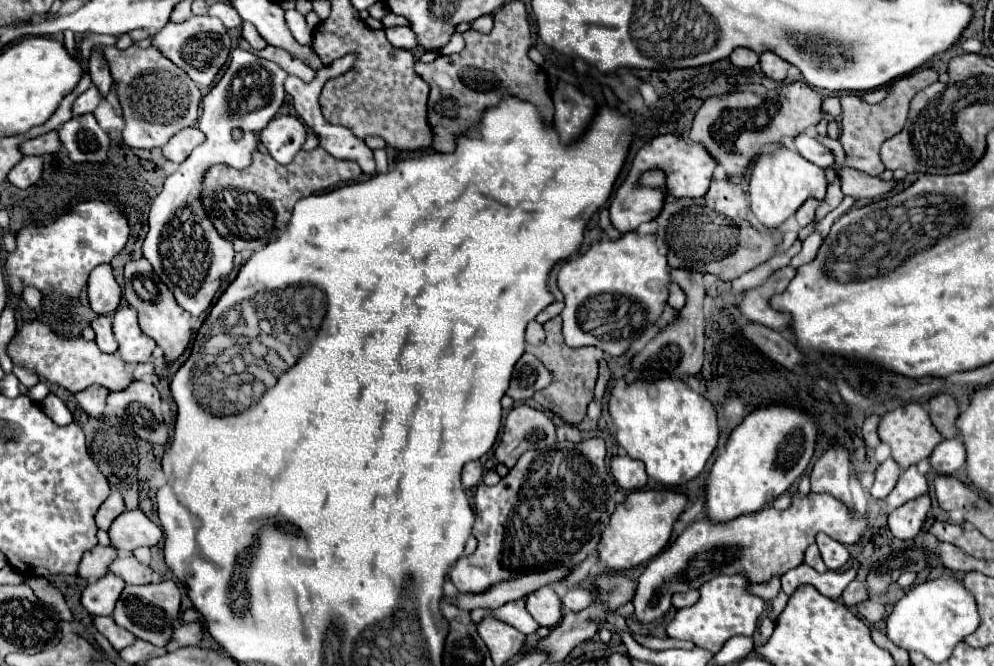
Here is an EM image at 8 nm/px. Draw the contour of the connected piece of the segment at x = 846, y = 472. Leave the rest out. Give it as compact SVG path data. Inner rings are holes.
M830 447L810 471L812 493L830 493L840 499L852 513L854 501L850 493L850 469L848 453L842 447Z

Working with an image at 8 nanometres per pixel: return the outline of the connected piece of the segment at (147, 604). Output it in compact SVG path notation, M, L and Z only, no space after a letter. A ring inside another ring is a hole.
M164 579L160 583L148 583L148 585L126 585L112 617L120 627L128 629L138 639L144 639L156 647L164 647L170 639L176 621L180 619L178 611L180 611L178 585L170 579Z

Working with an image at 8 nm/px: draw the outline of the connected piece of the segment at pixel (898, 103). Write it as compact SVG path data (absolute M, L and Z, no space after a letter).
M920 69L912 75L906 75L898 81L892 83L888 97L878 103L878 105L868 105L862 97L858 95L844 95L840 97L842 103L842 135L840 135L840 143L846 151L846 165L854 167L858 171L868 171L868 175L880 175L884 171L884 165L880 161L880 145L894 137L896 133L902 131L906 117L908 117L908 105L912 101L912 97L928 87L936 83L936 71L932 69Z

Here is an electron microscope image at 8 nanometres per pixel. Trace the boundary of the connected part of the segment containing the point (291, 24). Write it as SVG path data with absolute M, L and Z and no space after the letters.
M295 9L287 10L285 12L286 23L293 35L293 37L301 45L309 45L313 40L313 29L308 27L304 15L300 15Z

